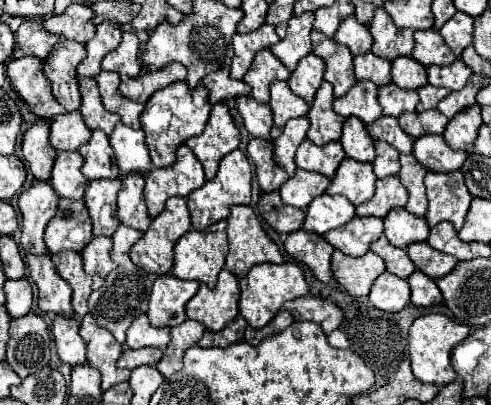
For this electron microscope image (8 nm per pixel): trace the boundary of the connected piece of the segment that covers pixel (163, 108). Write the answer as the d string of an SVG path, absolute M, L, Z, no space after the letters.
M176 81L160 91L156 91L150 101L146 103L146 109L142 113L142 129L146 133L146 143L150 147L150 159L156 167L168 167L176 159L176 149L186 143L190 137L200 135L206 127L206 121L210 117L210 101L208 101L208 89L204 85L198 85L194 89L188 87L186 81Z

